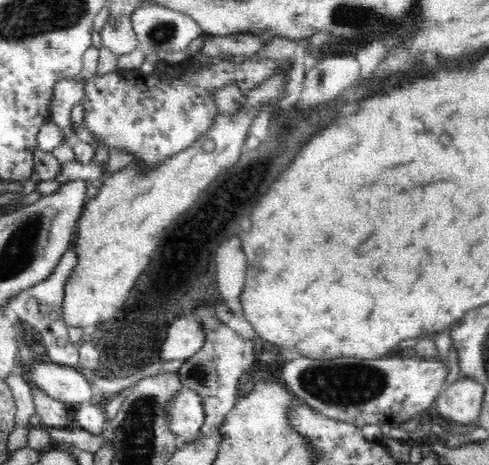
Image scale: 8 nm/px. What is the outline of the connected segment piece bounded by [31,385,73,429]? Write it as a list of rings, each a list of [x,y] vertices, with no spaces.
[[[31,386],[35,413],[40,417],[40,424],[60,429],[71,428],[73,410],[67,404],[51,399],[40,387]]]

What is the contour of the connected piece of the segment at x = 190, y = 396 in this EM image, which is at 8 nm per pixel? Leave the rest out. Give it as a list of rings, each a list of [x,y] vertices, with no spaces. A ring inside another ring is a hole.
[[[180,388],[164,409],[168,417],[166,421],[181,443],[194,441],[200,436],[200,428],[204,424],[204,407],[202,397],[196,395],[194,390]]]

